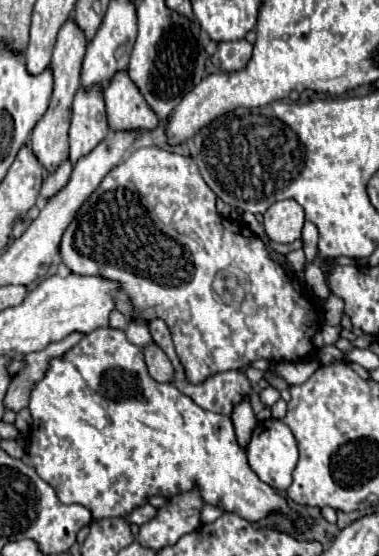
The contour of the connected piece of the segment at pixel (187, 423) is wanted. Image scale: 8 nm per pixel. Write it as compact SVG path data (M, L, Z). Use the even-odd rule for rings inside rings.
M98 328L90 334L86 334L72 350L68 350L64 356L60 358L52 358L50 364L48 364L48 370L44 374L44 378L40 382L34 384L34 388L30 390L30 404L28 404L28 410L32 414L32 432L30 432L30 444L26 448L26 458L28 458L28 464L36 468L38 476L42 480L46 480L50 486L56 488L56 496L62 504L82 504L86 506L94 518L102 520L102 518L112 518L112 516L128 516L132 508L140 506L146 502L148 496L174 496L174 494L180 494L180 492L188 492L194 484L200 486L200 492L202 492L202 498L206 504L214 504L226 512L236 512L238 516L246 518L248 522L258 522L262 520L268 512L274 512L274 510L282 510L284 514L288 514L292 520L296 520L296 526L298 530L306 530L308 528L308 520L300 520L296 516L296 512L286 504L284 498L280 498L276 494L276 490L268 484L264 484L256 474L254 470L248 466L248 460L246 460L246 452L238 446L236 442L236 436L232 436L232 420L224 414L214 414L214 412L208 412L208 410L202 410L198 404L194 404L188 396L184 396L182 392L178 392L172 384L160 384L156 380L150 378L148 370L146 370L146 364L144 364L144 356L142 356L142 350L138 346L134 346L132 342L126 340L126 334L124 330L118 330L118 328Z

